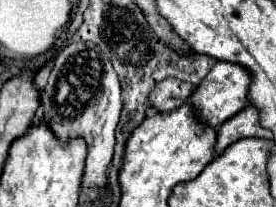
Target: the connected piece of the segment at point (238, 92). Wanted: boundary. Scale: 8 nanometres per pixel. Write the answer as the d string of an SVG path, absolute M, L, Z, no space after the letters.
M218 61L192 93L190 105L200 109L208 125L218 127L248 103L248 87L250 73L244 67Z

